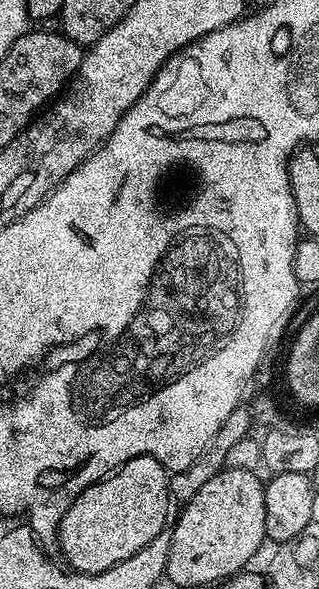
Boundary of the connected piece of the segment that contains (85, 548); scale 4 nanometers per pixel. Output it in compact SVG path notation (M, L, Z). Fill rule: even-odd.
M135 457L101 481L84 487L59 524L60 553L76 573L107 571L162 535L168 525L169 504L169 472L155 457Z

